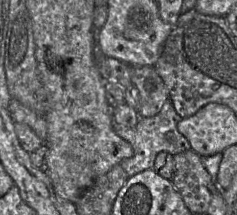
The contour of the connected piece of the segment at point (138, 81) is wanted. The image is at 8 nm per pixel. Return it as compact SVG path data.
M131 66L131 82L139 91L139 116L158 114L169 97L165 83L154 66Z

